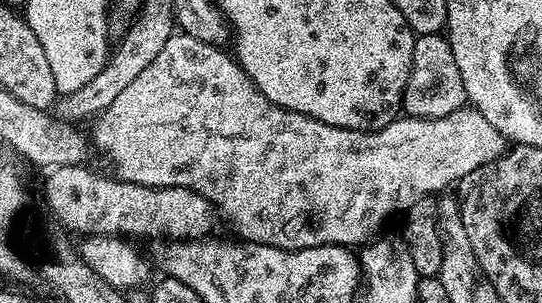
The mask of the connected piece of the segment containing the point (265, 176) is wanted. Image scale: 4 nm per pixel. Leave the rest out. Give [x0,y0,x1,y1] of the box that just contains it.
[92,34,506,252]

